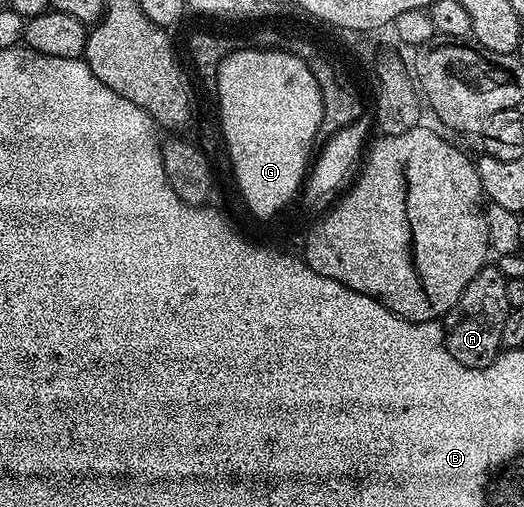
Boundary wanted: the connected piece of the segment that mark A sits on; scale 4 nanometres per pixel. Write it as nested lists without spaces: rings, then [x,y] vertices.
[[[485,264],[484,268],[466,283],[466,291],[462,291],[462,299],[454,303],[454,307],[443,317],[444,342],[462,363],[471,369],[486,367],[502,352],[502,327],[506,324],[508,300],[506,299],[506,283],[508,278],[495,264]]]

